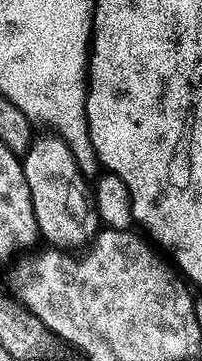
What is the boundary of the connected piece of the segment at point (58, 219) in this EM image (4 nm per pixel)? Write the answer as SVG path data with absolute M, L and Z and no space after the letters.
M43 132L43 135L36 135L32 139L31 146L21 161L30 198L33 200L34 218L37 220L40 235L45 240L47 238L50 245L60 249L75 250L86 247L99 232L101 223L94 207L90 183L86 182L81 172L81 164L73 156L72 150L60 136Z

